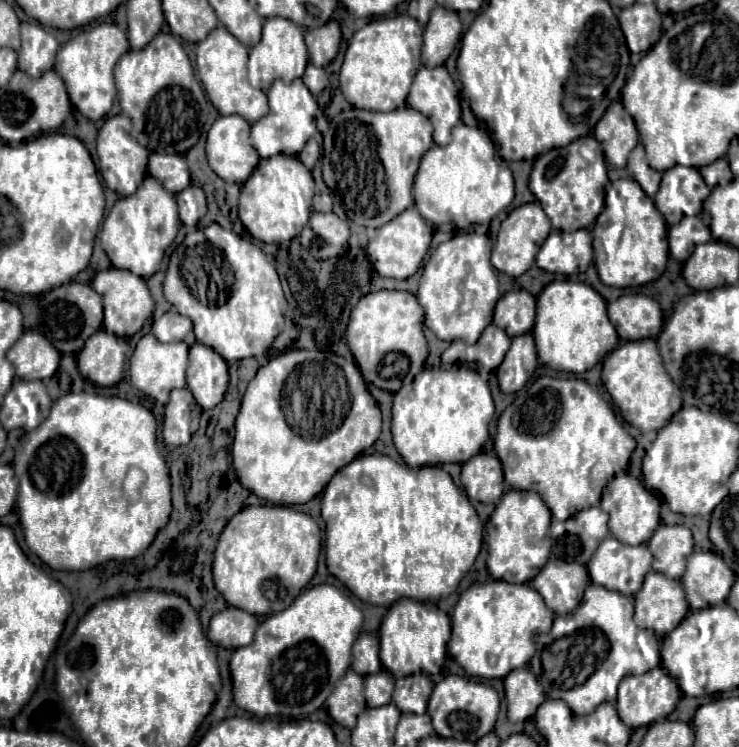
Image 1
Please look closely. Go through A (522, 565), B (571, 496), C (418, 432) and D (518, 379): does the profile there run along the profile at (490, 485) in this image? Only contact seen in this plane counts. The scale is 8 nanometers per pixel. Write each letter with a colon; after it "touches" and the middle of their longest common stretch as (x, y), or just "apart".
A: touches (501, 497)
B: touches (502, 467)
C: touches (472, 456)
D: apart

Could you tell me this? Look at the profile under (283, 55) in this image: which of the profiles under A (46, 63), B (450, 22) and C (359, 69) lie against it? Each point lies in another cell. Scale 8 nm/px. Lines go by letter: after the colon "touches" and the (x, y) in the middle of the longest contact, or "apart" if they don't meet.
A: apart
B: apart
C: apart

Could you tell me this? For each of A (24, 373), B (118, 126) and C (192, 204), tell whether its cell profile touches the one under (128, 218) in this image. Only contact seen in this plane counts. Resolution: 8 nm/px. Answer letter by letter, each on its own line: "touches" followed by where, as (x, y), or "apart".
A: apart
B: touches (133, 191)
C: touches (176, 206)

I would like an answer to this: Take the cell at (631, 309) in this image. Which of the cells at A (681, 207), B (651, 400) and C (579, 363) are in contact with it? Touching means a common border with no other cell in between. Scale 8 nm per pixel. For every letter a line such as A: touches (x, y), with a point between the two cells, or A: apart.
A: apart
B: touches (638, 339)
C: touches (611, 323)

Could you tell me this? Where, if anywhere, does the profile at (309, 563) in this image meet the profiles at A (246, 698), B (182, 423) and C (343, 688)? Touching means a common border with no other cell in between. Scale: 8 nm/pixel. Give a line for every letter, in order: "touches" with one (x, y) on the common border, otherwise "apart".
A: touches (287, 607)
B: apart
C: apart

